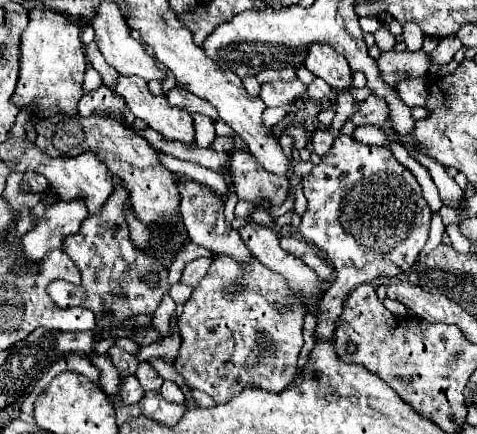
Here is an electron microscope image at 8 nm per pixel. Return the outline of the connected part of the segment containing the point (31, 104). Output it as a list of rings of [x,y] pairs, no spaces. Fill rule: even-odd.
[[[33,8],[29,12],[29,26],[21,36],[21,72],[13,104],[29,108],[29,112],[39,118],[49,118],[59,110],[65,110],[69,116],[77,114],[77,104],[85,96],[85,54],[79,32],[79,24],[55,10]]]

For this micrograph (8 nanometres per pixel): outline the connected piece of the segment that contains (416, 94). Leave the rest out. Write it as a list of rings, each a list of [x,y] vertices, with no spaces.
[[[411,78],[411,80],[405,80],[401,84],[397,84],[397,92],[399,96],[403,98],[403,102],[411,108],[425,108],[427,100],[429,100],[429,80],[427,78]]]

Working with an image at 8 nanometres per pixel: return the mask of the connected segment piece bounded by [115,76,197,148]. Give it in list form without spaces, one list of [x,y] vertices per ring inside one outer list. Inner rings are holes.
[[[119,76],[117,80],[117,88],[115,88],[117,94],[121,94],[125,100],[127,100],[127,106],[129,110],[141,118],[143,122],[147,122],[149,128],[153,128],[155,132],[159,132],[161,136],[165,136],[165,140],[173,140],[173,142],[181,142],[181,144],[187,144],[187,146],[197,146],[195,144],[195,130],[193,130],[193,118],[189,112],[185,112],[183,108],[177,108],[177,106],[171,106],[167,102],[165,96],[153,96],[147,88],[147,82],[137,78],[137,76]]]

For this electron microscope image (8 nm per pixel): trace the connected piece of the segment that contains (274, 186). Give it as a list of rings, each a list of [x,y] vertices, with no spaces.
[[[245,150],[231,152],[229,176],[239,200],[247,200],[253,204],[267,202],[269,206],[281,206],[287,198],[289,180],[285,176],[269,174]]]

